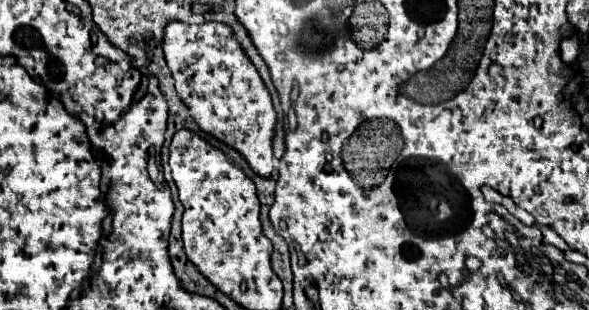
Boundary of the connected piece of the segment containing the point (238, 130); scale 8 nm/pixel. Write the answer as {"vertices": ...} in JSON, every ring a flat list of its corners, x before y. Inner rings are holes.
{"vertices":[[174,21,164,27,162,49,176,91,198,129,242,153,256,175,270,177,274,173,272,139,276,111,264,81,234,39,230,27,222,23,188,25]]}

